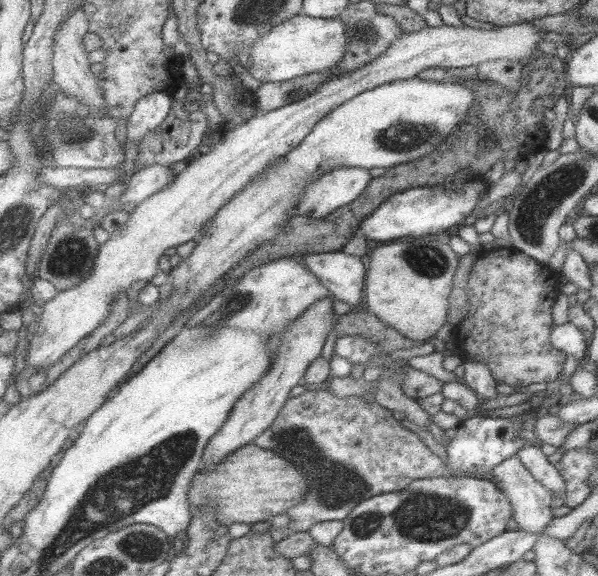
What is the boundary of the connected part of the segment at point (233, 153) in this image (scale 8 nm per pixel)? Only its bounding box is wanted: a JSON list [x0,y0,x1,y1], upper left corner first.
[27,22,546,370]

